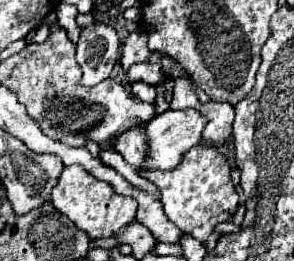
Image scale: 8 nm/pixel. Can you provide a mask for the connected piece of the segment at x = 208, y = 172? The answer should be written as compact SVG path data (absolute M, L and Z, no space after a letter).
M198 144L188 150L182 162L168 172L140 172L146 180L160 188L160 202L166 216L182 230L192 234L196 240L206 242L218 222L226 222L226 212L234 212L238 206L238 192L230 180L230 166L226 158L216 152L214 146Z

